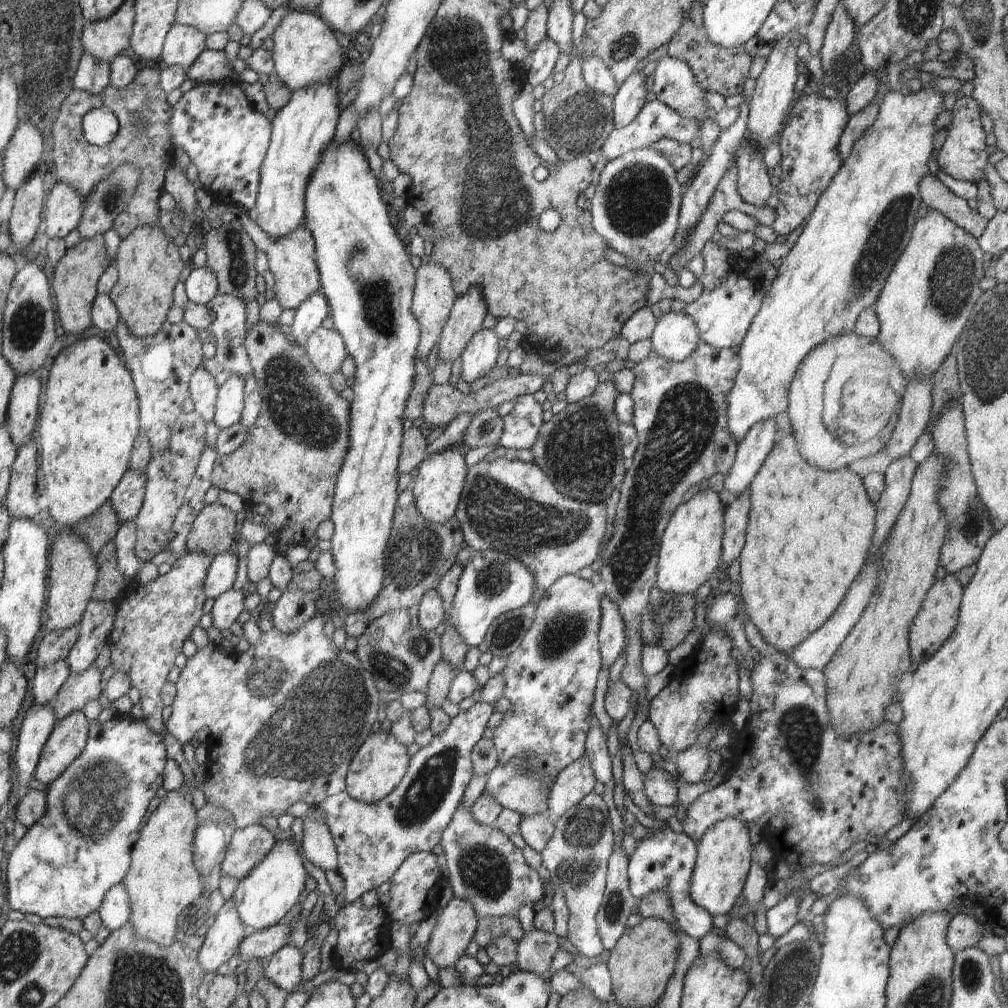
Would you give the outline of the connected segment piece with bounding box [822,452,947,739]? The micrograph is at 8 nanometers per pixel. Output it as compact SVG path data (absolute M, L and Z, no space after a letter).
M933 452L917 468L910 496L886 542L879 583L856 626L848 633L832 660L823 668L830 724L838 739L874 730L884 720L886 706L902 687L904 672L912 666L909 630L928 590L934 584L939 554L947 533L947 520L937 503L943 457Z

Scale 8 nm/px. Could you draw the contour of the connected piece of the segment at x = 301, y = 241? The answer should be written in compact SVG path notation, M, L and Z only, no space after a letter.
M244 213L239 219L257 250L262 250L267 254L269 270L275 276L275 285L273 287L275 298L278 299L284 309L294 308L296 310L300 303L306 297L309 297L309 294L320 290L322 282L315 259L316 245L312 233L304 225L295 228L286 236L271 237L256 224L252 214Z

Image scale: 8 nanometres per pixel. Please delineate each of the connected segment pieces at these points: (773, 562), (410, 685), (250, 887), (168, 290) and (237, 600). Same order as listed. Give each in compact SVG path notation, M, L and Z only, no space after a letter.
M793 434L778 437L777 443L768 453L766 460L762 463L760 470L756 473L749 486L749 497L751 509L748 515L745 545L742 547L742 552L739 556L741 566L741 598L746 607L747 617L758 628L769 648L774 648L781 653L789 655L805 638L816 632L834 614L834 611L839 607L839 604L848 592L850 585L859 575L862 565L869 556L869 550L873 543L876 516L875 504L869 499L863 480L848 468L822 472L820 468L808 464L797 451L797 442Z
M398 609L387 612L373 620L357 638L355 655L374 679L379 692L427 692L429 680L436 663L441 659L441 638L434 631L412 627L408 610Z
M276 841L270 852L250 870L248 876L239 880L233 899L237 902L240 920L255 931L277 925L290 912L290 908L299 902L307 876L302 856L294 841Z
M140 225L128 236L125 236L119 243L119 247L115 255L115 260L112 262L112 265L117 268L119 279L118 282L114 285L114 288L112 288L112 290L107 295L114 303L114 306L118 309L121 320L126 323L126 327L128 327L136 336L154 336L158 331L160 331L162 323L167 320L166 315L168 314L168 310L170 310L170 307L174 304L173 290L176 284L178 284L178 278L180 278L180 274L182 274L182 270L184 270L186 263L183 263L182 259L180 259L180 255L178 254L178 247L174 245L173 240L174 238L164 233L163 228L160 225Z
M230 589L221 594L214 603L211 615L213 625L221 631L226 630L236 622L242 610L245 609L247 590Z

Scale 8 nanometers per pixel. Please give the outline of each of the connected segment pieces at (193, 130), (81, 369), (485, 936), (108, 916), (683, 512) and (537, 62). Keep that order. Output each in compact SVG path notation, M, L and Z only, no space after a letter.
M228 78L219 83L199 83L180 97L173 107L170 121L171 143L173 148L182 148L198 170L198 180L203 188L218 202L241 204L249 213L253 213L262 161L266 156L271 141L271 121L255 109L248 101L238 82Z
M83 335L62 349L50 368L44 398L37 437L40 441L39 466L49 500L45 516L51 516L51 522L58 529L73 528L111 498L112 491L129 469L133 444L141 430L139 398L123 359L98 335Z
M514 915L500 917L482 917L477 920L474 940L480 948L485 948L495 938L510 937L518 942L523 937L523 930L519 918Z
M118 883L106 892L98 909L103 925L111 932L129 921L131 908L124 883Z
M710 487L678 505L666 525L659 548L655 585L661 591L672 596L695 595L699 586L717 574L722 563L725 508Z
M546 36L538 42L533 52L533 63L525 75L527 82L535 87L537 84L542 84L550 74L553 74L552 69L556 66L561 48L557 42L554 42L554 39Z

